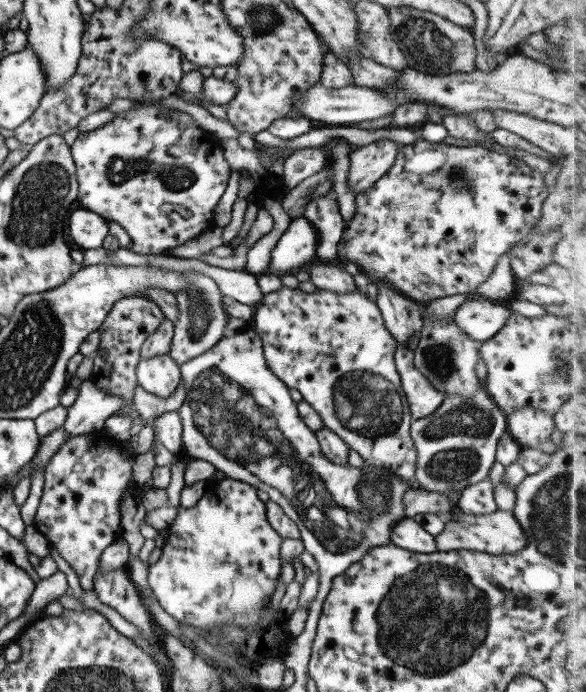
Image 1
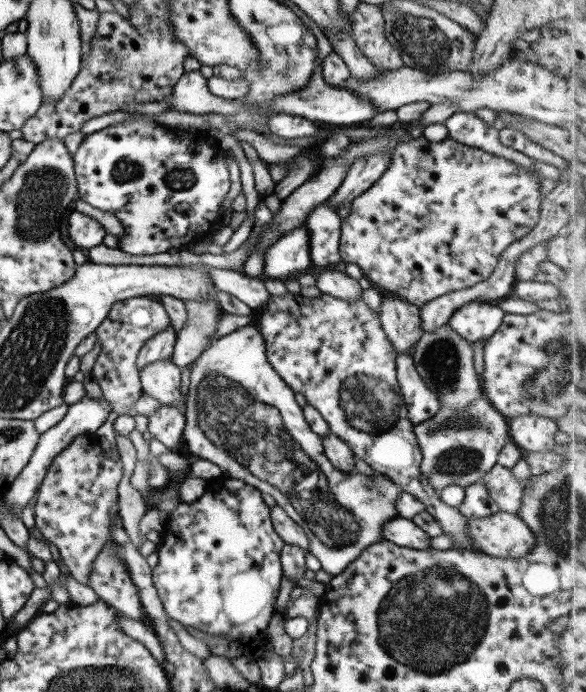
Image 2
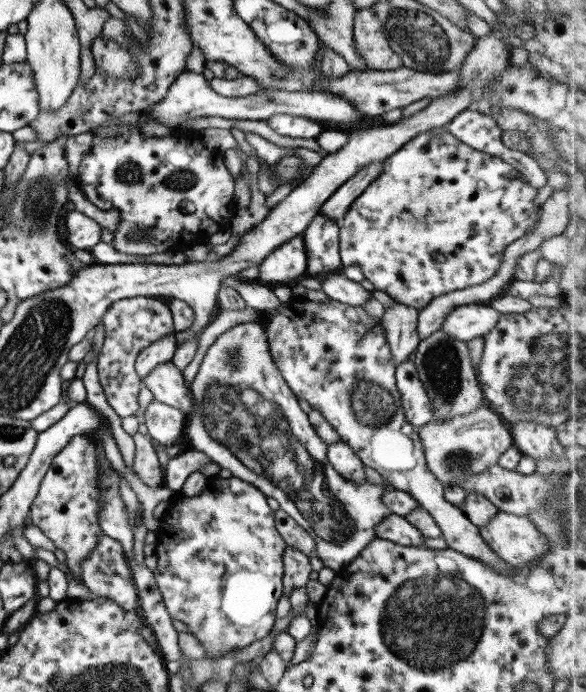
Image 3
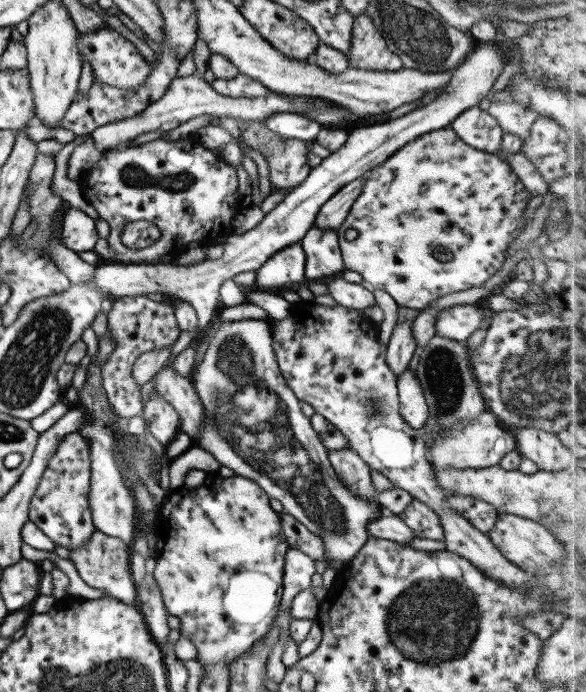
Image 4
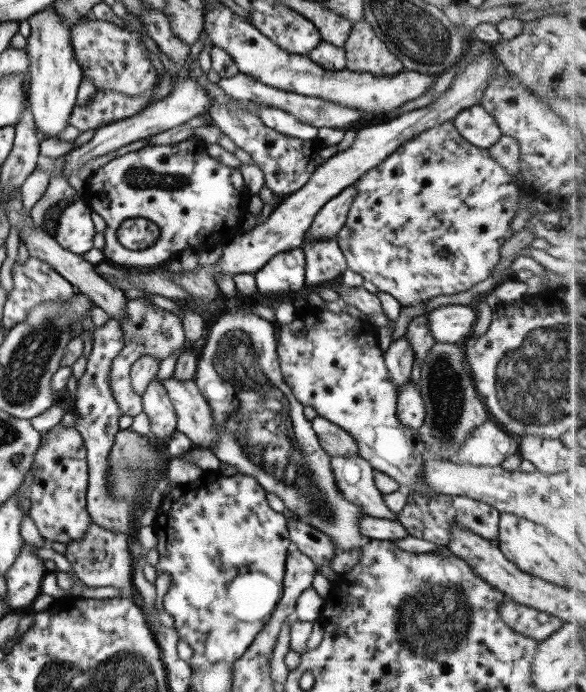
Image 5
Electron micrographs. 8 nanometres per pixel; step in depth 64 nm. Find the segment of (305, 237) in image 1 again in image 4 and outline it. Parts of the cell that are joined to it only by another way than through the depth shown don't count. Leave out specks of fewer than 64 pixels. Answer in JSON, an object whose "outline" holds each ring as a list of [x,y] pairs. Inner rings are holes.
{"outline":[[[298,242],[275,251],[256,271],[254,287],[260,292],[304,283],[305,253]]]}

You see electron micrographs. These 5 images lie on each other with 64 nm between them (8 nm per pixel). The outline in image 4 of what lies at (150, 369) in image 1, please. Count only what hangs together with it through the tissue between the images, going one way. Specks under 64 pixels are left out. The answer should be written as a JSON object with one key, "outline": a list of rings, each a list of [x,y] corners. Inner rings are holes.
{"outline":[[[161,367],[153,377],[151,386],[157,396],[161,396],[167,404],[173,407],[179,415],[179,430],[193,441],[197,438],[201,421],[203,421],[203,406],[193,388],[191,378],[178,376],[176,372]]]}

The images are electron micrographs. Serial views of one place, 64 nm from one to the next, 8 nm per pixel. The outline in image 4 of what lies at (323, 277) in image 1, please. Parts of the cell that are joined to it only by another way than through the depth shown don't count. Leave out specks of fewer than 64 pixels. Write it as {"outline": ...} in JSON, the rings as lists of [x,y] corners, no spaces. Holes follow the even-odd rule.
{"outline":[[[341,275],[333,276],[327,282],[327,293],[337,305],[362,311],[363,308],[375,305],[371,292],[362,288],[359,284],[345,282]]]}

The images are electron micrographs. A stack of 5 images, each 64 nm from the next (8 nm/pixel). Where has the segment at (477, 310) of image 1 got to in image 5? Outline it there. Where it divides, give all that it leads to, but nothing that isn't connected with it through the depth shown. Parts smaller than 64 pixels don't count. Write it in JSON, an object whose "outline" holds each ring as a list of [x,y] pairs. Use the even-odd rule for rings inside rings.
{"outline":[[[441,305],[425,313],[434,341],[461,344],[471,334],[476,320],[473,305]]]}

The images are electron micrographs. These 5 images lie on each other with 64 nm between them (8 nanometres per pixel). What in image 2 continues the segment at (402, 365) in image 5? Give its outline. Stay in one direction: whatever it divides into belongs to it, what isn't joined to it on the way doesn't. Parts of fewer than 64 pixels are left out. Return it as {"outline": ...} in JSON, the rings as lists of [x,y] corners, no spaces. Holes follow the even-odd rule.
{"outline":[[[387,292],[380,293],[380,301],[378,319],[385,336],[391,341],[395,354],[408,352],[409,347],[412,344],[415,345],[417,339],[422,335],[421,319],[419,319],[420,307],[409,304],[399,297],[387,294]]]}

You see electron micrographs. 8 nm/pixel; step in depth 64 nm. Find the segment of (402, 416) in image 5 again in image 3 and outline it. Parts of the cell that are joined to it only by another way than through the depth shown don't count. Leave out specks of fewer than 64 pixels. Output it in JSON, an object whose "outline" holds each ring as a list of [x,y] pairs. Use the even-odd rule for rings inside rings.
{"outline":[[[408,358],[401,361],[395,367],[394,377],[405,420],[416,429],[431,421],[433,405],[429,401],[429,395],[425,393],[425,387],[417,378],[414,362]]]}

